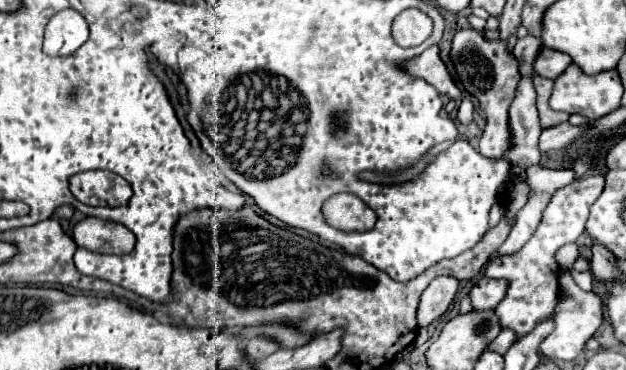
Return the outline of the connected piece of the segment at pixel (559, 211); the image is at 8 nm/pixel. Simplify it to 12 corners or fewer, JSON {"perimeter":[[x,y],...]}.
{"perimeter":[[600,174],[552,196],[536,234],[492,258],[484,276],[508,280],[496,308],[516,340],[552,316],[556,251],[585,232]]}

